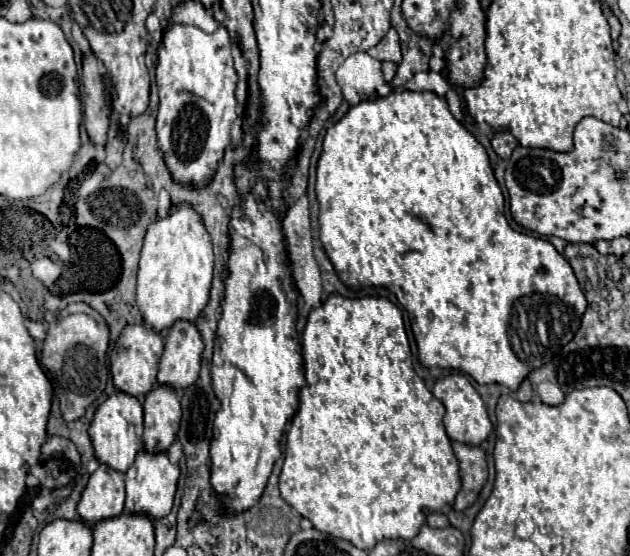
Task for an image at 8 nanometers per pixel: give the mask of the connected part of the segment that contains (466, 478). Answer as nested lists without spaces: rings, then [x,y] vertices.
[[[452,442],[452,448],[460,462],[460,476],[462,476],[462,490],[456,496],[454,510],[466,510],[478,498],[484,480],[488,476],[486,452],[480,446],[468,446],[460,442]]]

